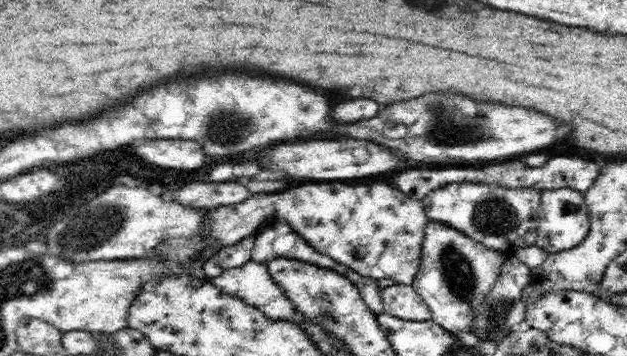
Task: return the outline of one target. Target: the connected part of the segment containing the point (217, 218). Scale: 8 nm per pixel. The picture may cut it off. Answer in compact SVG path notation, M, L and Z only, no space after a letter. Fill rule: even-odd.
M331 180L331 183L319 185L303 185L287 189L279 195L267 195L263 192L253 194L235 205L213 208L209 212L209 227L206 233L210 239L220 241L222 247L237 245L245 237L255 237L263 229L273 225L275 221L285 221L304 242L319 253L327 254L337 263L346 265L363 277L374 280L383 277L393 279L397 284L412 285L421 263L422 241L424 229L428 222L422 201L411 198L387 183L347 183L342 180Z

